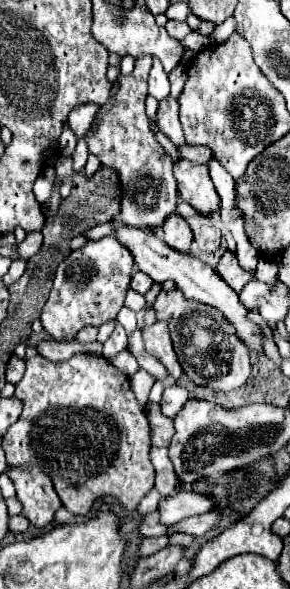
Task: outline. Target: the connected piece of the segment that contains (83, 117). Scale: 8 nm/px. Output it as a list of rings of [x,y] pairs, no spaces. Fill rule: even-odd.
[[[85,103],[85,105],[77,105],[77,107],[69,113],[69,127],[75,131],[77,139],[83,137],[85,131],[89,131],[91,121],[93,121],[93,117],[95,117],[97,111],[99,111],[99,105]]]

